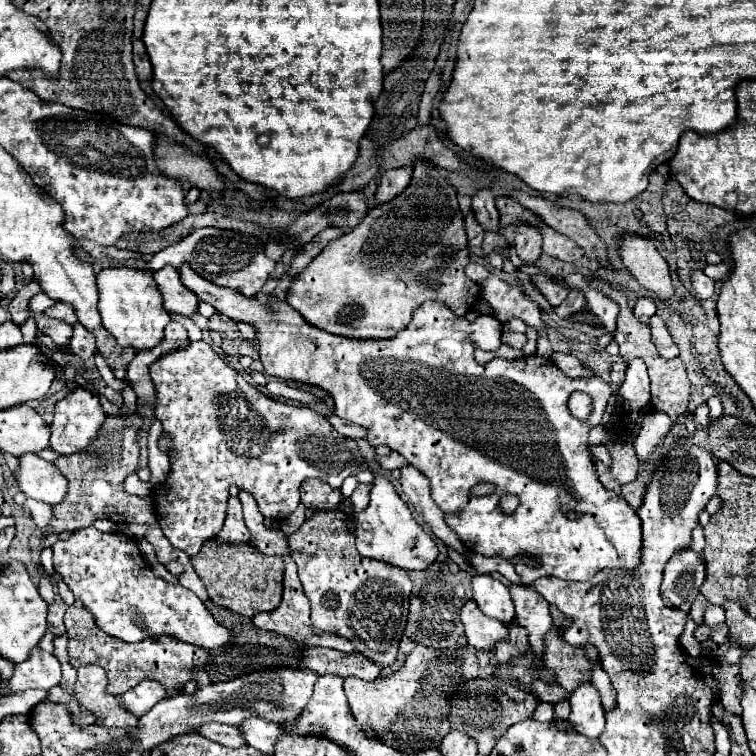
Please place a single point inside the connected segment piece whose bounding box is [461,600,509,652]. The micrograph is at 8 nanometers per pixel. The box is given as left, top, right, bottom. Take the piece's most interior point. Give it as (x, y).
(482, 632)

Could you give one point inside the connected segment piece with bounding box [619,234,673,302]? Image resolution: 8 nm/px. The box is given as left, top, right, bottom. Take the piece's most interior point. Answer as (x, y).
(641, 257)

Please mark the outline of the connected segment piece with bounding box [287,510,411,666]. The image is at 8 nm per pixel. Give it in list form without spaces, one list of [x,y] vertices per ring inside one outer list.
[[[317,510],[297,532],[293,532],[287,542],[291,544],[293,560],[299,568],[299,580],[311,602],[311,622],[321,632],[331,632],[357,642],[357,652],[373,660],[377,666],[393,666],[397,660],[399,640],[403,636],[407,614],[409,614],[409,594],[411,580],[401,568],[389,566],[379,560],[369,560],[359,556],[355,548],[355,520],[353,514],[343,510]]]

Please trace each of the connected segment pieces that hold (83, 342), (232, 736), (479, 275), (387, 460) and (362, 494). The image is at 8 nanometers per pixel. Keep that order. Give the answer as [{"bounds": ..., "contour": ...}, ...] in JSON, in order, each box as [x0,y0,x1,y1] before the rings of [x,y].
[{"bounds":[71,324,95,360],"contour":[[[81,324],[73,326],[73,338],[71,338],[71,354],[77,354],[81,360],[89,360],[95,354],[95,336],[85,330]]]},{"bounds":[195,722,245,748],"contour":[[[207,722],[195,732],[199,732],[201,736],[205,736],[205,738],[217,742],[217,744],[223,744],[223,746],[231,746],[231,748],[245,746],[245,740],[243,740],[241,730],[237,726],[227,726],[227,724],[219,724],[219,722]]]},{"bounds":[465,264,489,282],"contour":[[[469,264],[469,266],[465,268],[465,274],[467,274],[467,278],[471,278],[473,282],[481,282],[481,280],[485,280],[485,278],[489,276],[489,270],[487,270],[485,266],[481,266],[481,264]]]},{"bounds":[375,452,407,470],"contour":[[[391,452],[389,456],[383,456],[383,458],[381,458],[381,456],[377,456],[375,460],[377,460],[377,462],[379,462],[379,466],[383,466],[385,470],[395,470],[395,468],[399,468],[401,464],[403,464],[403,466],[407,464],[407,462],[405,462],[405,458],[403,458],[401,454],[395,454],[395,452]]]},{"bounds":[351,484,371,512],"contour":[[[359,484],[359,488],[353,492],[351,500],[353,500],[355,512],[361,512],[361,510],[367,508],[367,504],[369,504],[369,492],[371,492],[371,488],[365,486],[365,484]]]}]

